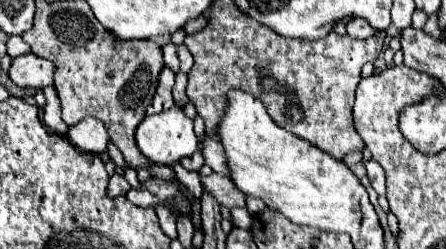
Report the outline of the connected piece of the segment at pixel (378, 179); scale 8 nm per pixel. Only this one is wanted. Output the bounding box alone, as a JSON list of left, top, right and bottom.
[364,160,386,194]

